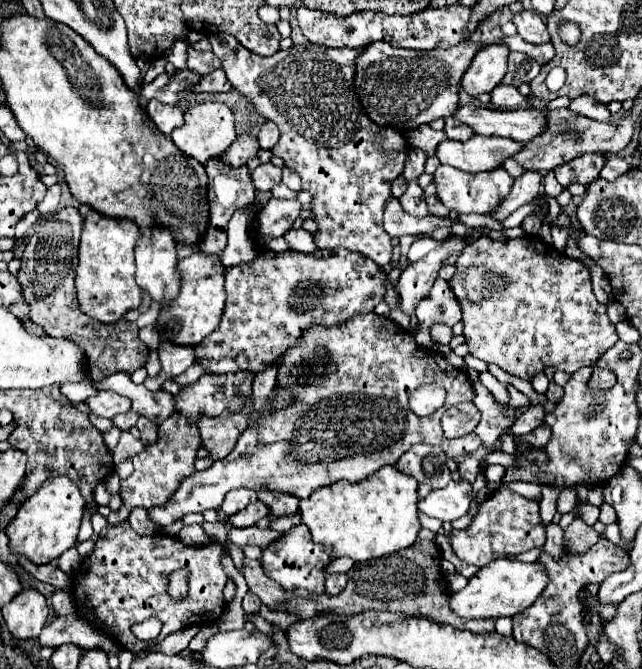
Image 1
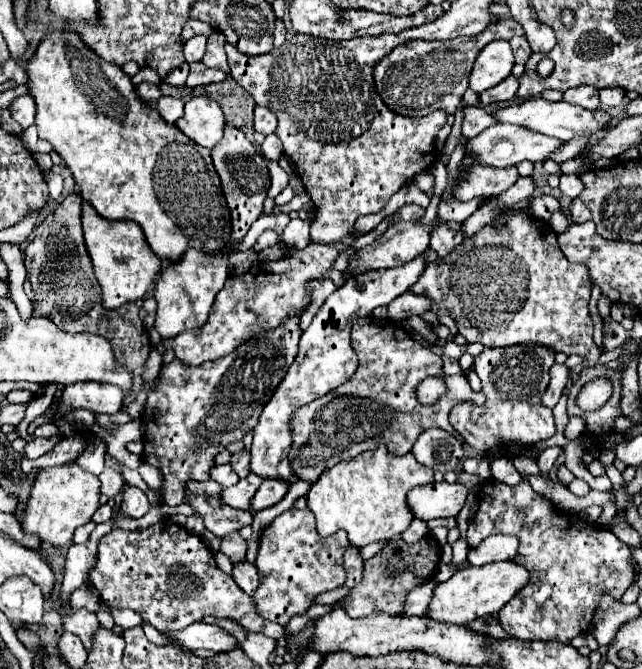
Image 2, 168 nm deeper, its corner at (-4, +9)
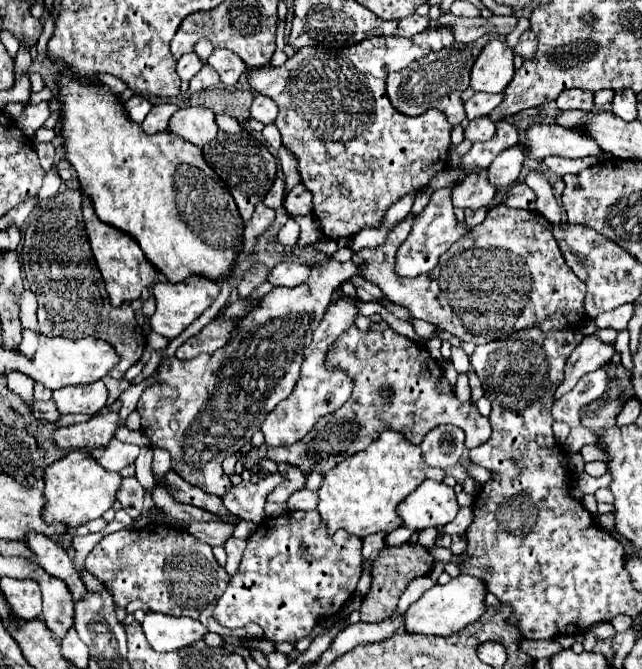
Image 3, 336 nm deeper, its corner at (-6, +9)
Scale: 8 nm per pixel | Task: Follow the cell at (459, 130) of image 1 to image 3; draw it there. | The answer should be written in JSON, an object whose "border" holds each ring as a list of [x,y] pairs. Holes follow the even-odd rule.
{"border":[[[476,118],[468,124],[468,128],[464,130],[464,138],[470,140],[470,142],[484,142],[484,140],[490,140],[494,136],[494,130],[496,130],[496,124],[490,120],[490,118]]]}

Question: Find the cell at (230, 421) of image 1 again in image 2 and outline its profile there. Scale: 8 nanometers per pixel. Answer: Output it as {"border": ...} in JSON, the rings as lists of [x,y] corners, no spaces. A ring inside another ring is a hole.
{"border":[[[242,448],[240,452],[234,452],[230,458],[230,466],[236,470],[236,474],[240,478],[246,478],[250,474],[250,454],[246,448]]]}

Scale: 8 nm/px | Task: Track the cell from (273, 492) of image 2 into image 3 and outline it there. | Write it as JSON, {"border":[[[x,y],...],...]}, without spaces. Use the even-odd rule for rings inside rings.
{"border":[[[278,464],[278,470],[284,476],[284,480],[272,490],[268,502],[286,502],[296,490],[306,486],[306,474],[300,468],[290,464]]]}

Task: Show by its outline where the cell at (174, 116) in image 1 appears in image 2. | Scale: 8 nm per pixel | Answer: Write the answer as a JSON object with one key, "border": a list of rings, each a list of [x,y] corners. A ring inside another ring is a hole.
{"border":[[[162,96],[160,100],[156,100],[154,104],[152,104],[156,110],[158,110],[158,114],[166,120],[166,122],[170,122],[170,124],[174,124],[178,118],[182,118],[182,114],[184,114],[184,102],[180,100],[180,98],[172,98],[172,96]]]}

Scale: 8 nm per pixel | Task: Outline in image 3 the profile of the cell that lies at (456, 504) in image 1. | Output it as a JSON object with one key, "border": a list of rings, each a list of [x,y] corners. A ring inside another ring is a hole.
{"border":[[[422,482],[400,506],[396,514],[402,520],[402,526],[412,530],[424,530],[430,526],[444,526],[452,522],[460,506],[456,494],[444,482]]]}

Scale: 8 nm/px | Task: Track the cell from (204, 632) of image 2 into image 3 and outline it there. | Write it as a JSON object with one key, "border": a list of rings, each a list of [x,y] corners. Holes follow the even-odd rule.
{"border":[[[150,612],[142,620],[142,632],[156,652],[172,652],[190,646],[204,638],[206,630],[192,618],[172,618],[160,612]]]}

